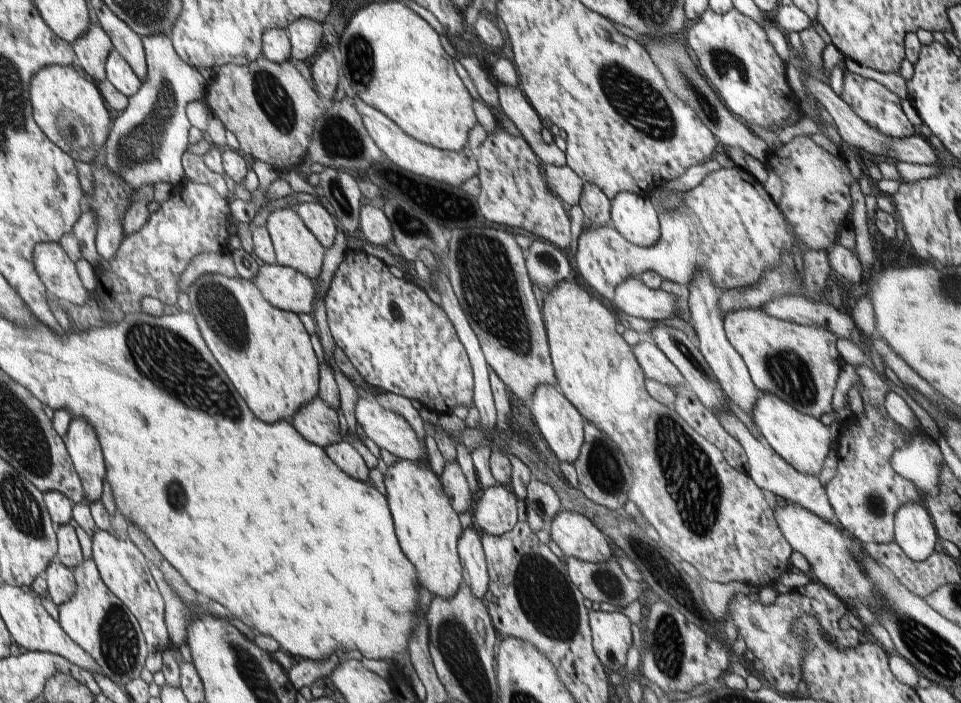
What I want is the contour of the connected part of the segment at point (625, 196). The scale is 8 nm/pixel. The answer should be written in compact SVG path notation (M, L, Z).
M621 192L611 200L611 224L632 244L651 247L661 235L658 212L648 197Z

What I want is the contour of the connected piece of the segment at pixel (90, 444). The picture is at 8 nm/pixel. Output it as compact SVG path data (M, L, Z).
M78 417L72 418L65 439L74 468L84 484L84 502L89 504L100 499L103 493L104 476L107 475L100 437L92 424L85 418Z

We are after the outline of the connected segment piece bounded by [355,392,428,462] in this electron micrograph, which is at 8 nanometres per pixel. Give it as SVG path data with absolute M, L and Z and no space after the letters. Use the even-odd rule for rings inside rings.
M361 392L356 404L355 416L361 433L368 436L380 449L385 448L388 452L394 454L397 459L422 462L425 457L428 458L425 443L421 444L417 432L410 426L410 423L399 414L378 404L374 396Z

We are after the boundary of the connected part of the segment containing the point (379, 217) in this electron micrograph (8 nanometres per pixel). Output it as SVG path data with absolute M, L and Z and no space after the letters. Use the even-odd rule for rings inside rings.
M362 203L359 223L359 229L366 236L368 243L386 248L386 244L394 240L390 219L382 208Z

